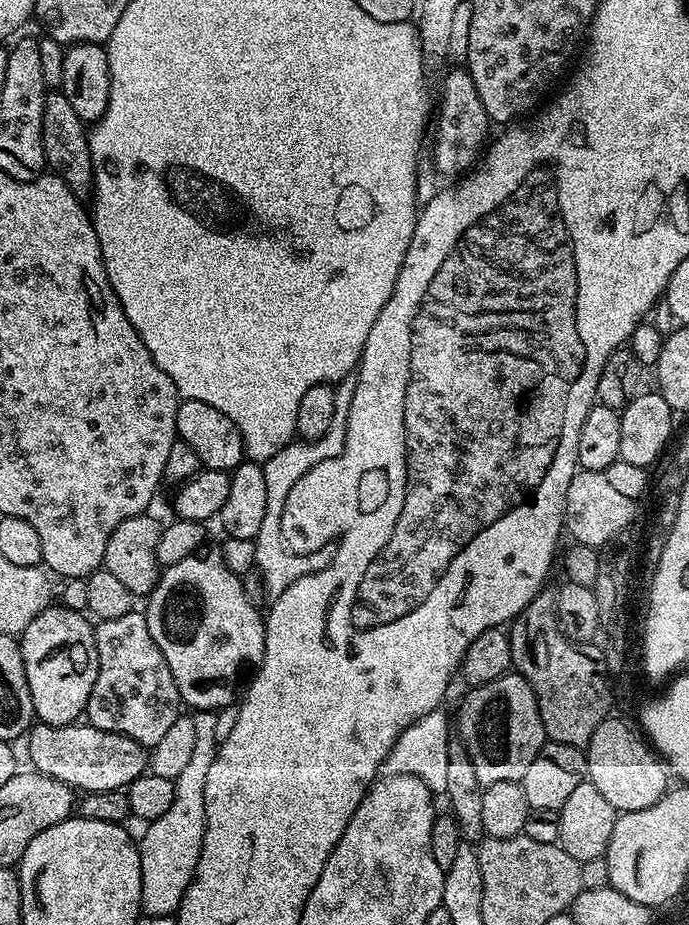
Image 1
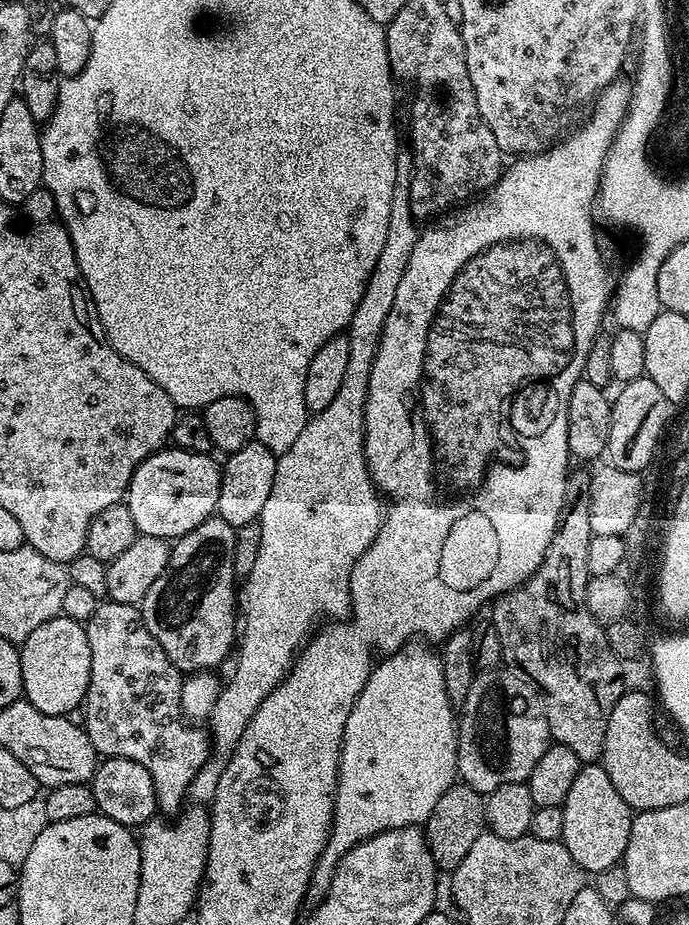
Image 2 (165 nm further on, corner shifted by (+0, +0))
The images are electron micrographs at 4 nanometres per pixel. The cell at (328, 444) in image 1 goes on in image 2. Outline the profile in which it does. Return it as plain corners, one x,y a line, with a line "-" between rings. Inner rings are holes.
397,151
390,226
386,226
386,242
382,246
382,254
378,254
378,262
374,262
374,270
362,290
362,302
358,302
358,310
354,310
354,318
350,318
346,329
350,342
350,359
346,365
346,374
342,374
342,387
338,389
338,395
330,402
330,406
326,406
326,410
309,415
306,426
302,426
302,434
298,434
298,439
294,441
294,446
290,446
290,450
276,458
274,487
266,497
266,506
262,506
258,521
262,530
258,559
254,561
254,570
250,570
250,574
242,580
242,635
235,653
238,670
235,671
235,677
221,687
214,714
210,714
206,721
210,729
210,755
202,770
194,774
194,782
190,782
188,787
187,799
193,805
211,805
216,780
222,770
226,770
232,752
242,738
242,730
250,726
254,710
262,706
264,699
288,675
300,649
313,635
317,625
325,618
336,622
351,613
352,567
354,562
358,562
358,558
362,558
362,554
366,554
378,530
384,525
386,504
368,472
368,463
364,457
364,411
370,390
370,370
378,354
382,330
386,326
386,318
391,308
394,307
394,298
398,295
402,274
406,274
406,262
410,262
410,254
414,254
414,246
421,234
418,221
410,210
411,181
411,151

